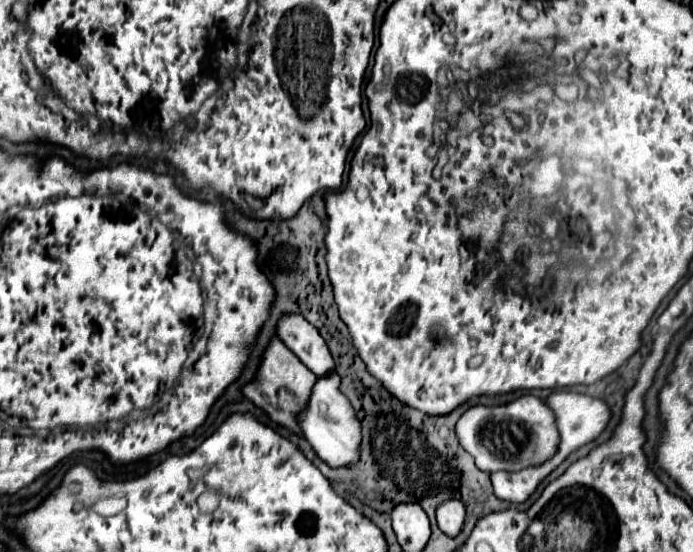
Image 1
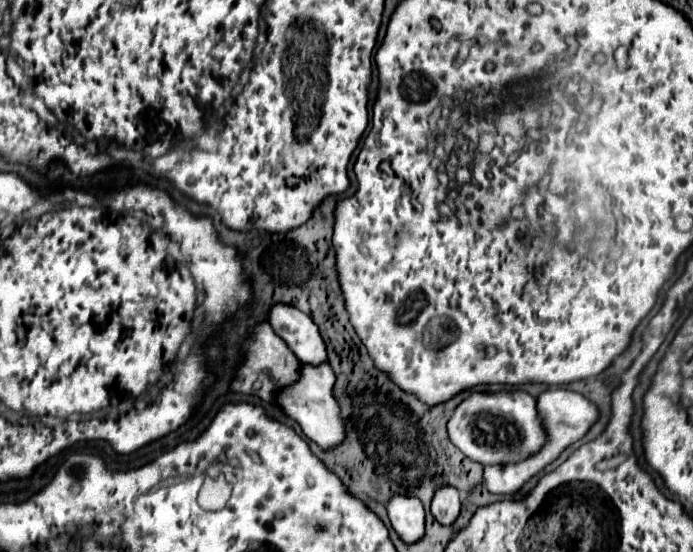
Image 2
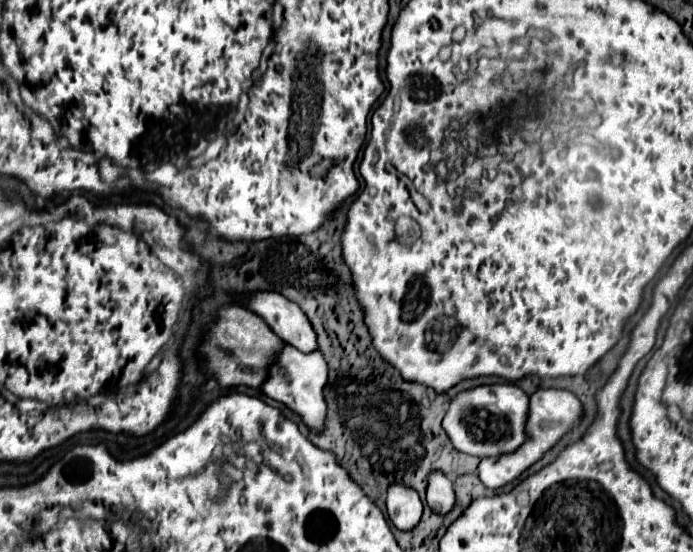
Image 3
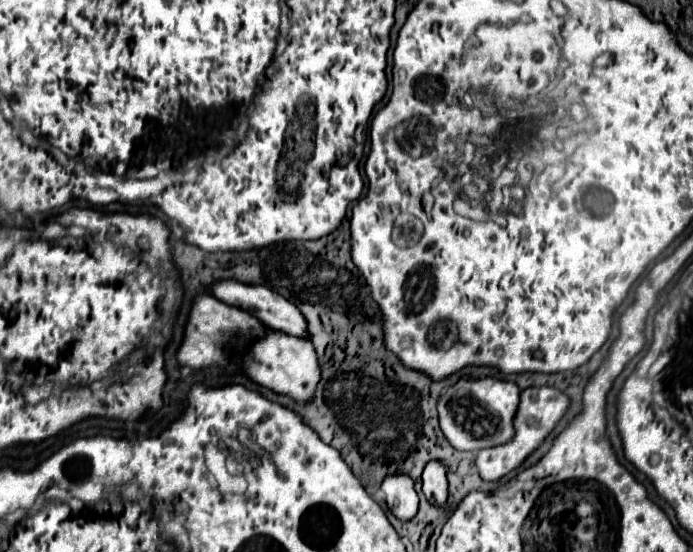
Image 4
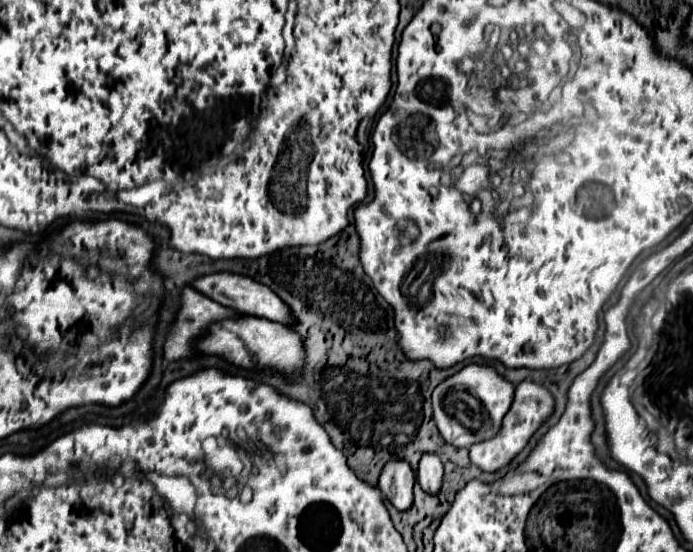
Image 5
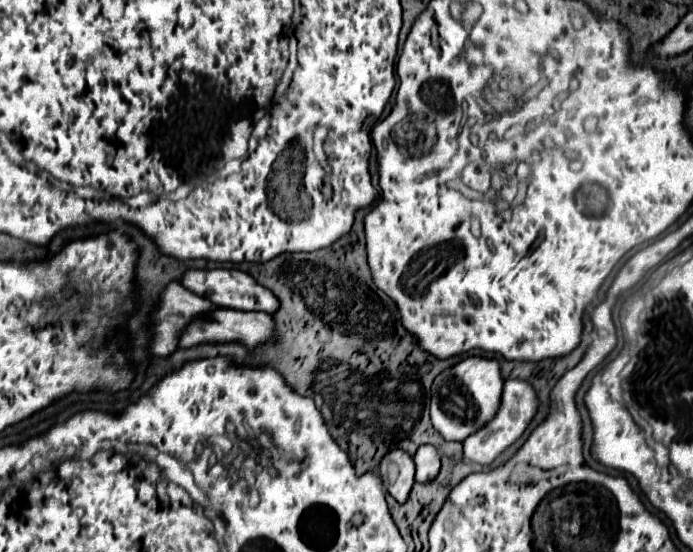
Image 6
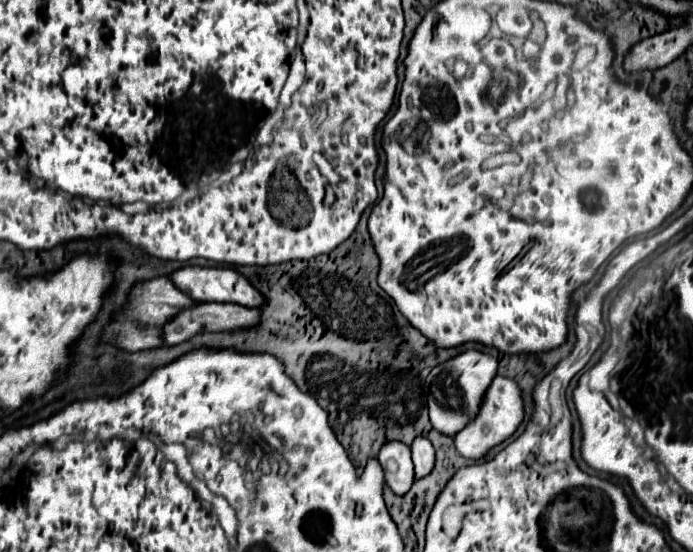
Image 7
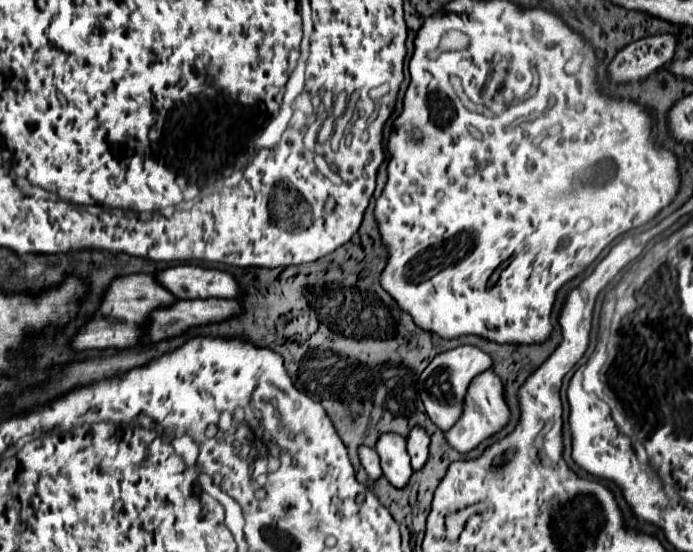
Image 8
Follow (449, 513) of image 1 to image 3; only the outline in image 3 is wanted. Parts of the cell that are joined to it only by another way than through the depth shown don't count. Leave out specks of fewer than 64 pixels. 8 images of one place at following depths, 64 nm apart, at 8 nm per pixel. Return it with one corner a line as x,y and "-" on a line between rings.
432,472
432,476
428,476
426,500
428,500
428,506
438,514
448,514
452,510
454,488
452,488
452,482
442,472

